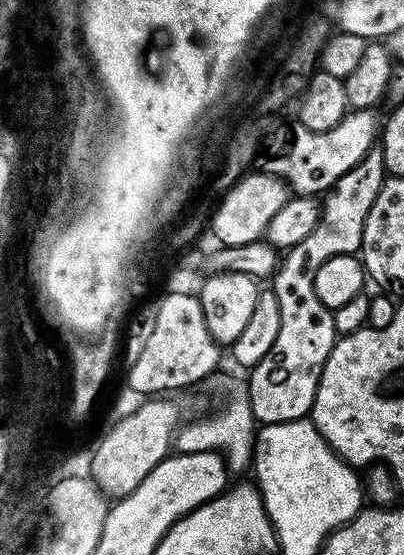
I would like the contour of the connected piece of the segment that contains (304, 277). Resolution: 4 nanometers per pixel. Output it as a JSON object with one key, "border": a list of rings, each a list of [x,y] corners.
{"border":[[[286,259],[279,262],[279,268],[270,278],[270,288],[278,299],[278,312],[282,315],[282,323],[278,326],[278,335],[274,338],[274,347],[266,351],[266,359],[259,361],[247,374],[246,388],[252,414],[261,426],[303,421],[312,412],[312,404],[318,391],[320,376],[324,370],[330,351],[336,346],[336,314],[326,307],[316,294],[316,271],[318,263],[312,261],[296,269],[292,273],[292,265]]]}

